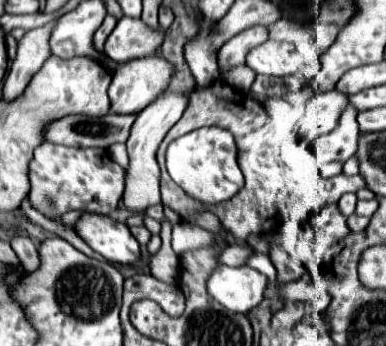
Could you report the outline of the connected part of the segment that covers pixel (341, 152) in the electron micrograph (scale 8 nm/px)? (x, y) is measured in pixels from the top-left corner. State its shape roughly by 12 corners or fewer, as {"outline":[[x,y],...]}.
{"outline":[[345,106],[337,128],[317,140],[323,162],[345,164],[355,154],[357,110]]}

